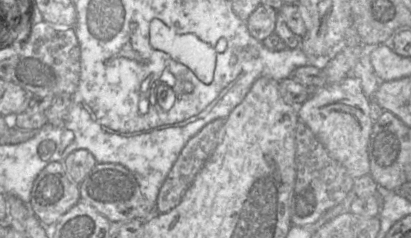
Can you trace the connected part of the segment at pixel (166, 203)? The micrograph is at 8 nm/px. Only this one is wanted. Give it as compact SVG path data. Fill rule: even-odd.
M215 119L187 142L160 188L156 201L159 213L167 213L180 203L196 175L216 149L224 129L225 119Z

